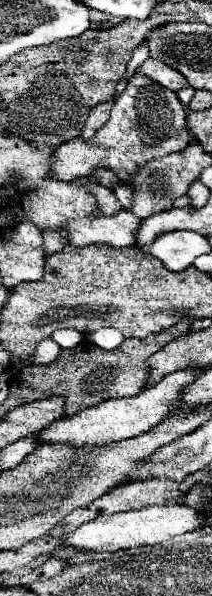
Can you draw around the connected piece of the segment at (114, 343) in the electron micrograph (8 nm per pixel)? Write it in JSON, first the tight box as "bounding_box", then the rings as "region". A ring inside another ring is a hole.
{"bounding_box":[86,328,124,350],"region":[[[100,328],[92,334],[86,336],[88,342],[96,344],[96,346],[102,346],[104,350],[113,350],[117,348],[124,340],[123,334],[115,328]]]}

